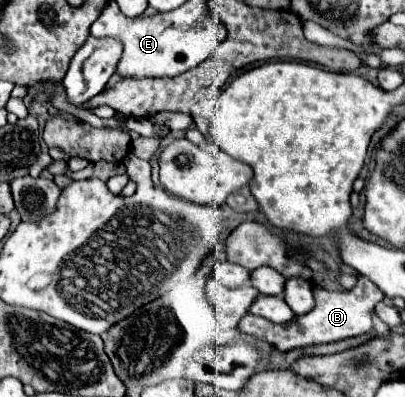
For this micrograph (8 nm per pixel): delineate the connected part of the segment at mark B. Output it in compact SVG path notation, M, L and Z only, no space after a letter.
M358 277L358 285L350 289L350 293L326 291L326 289L314 287L314 299L316 299L316 307L310 313L294 317L286 325L276 325L268 319L248 313L240 321L238 331L252 335L258 341L270 343L280 353L310 347L310 345L320 345L320 343L334 343L348 337L358 337L372 331L372 309L384 299L384 293L368 277Z

